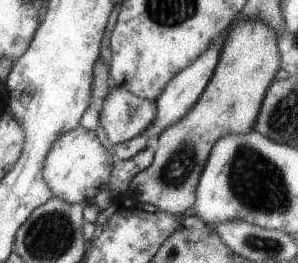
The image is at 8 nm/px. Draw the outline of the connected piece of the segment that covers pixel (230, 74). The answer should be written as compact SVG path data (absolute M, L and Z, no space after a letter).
M244 18L234 22L225 33L218 63L206 89L178 123L159 135L151 166L133 177L128 194L137 202L152 204L175 216L189 214L211 147L223 135L245 134L255 127L266 90L279 69L281 55L277 32L262 20Z

